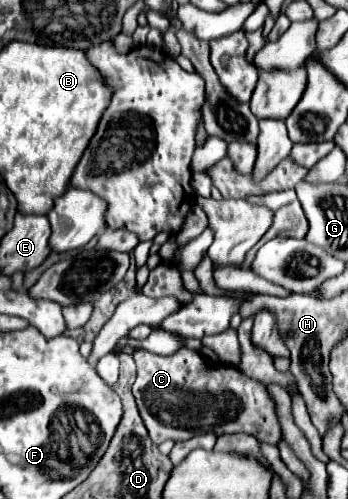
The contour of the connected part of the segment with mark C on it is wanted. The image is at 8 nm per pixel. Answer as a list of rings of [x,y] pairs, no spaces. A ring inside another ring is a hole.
[[[135,348],[133,360],[137,364],[133,396],[155,444],[167,438],[181,442],[205,432],[217,436],[247,432],[269,444],[281,440],[281,424],[273,398],[261,382],[245,376],[239,368],[227,364],[209,366],[199,352],[189,348],[181,348],[171,356],[157,356]]]

